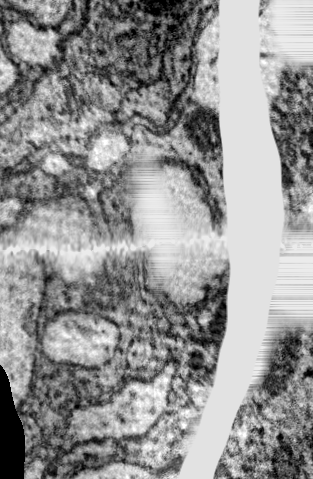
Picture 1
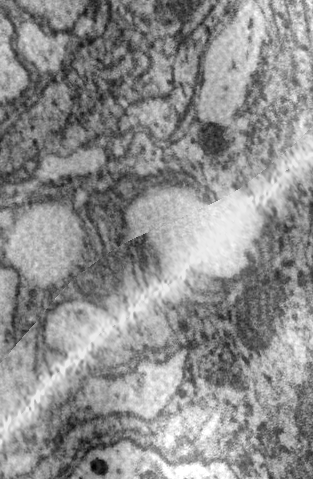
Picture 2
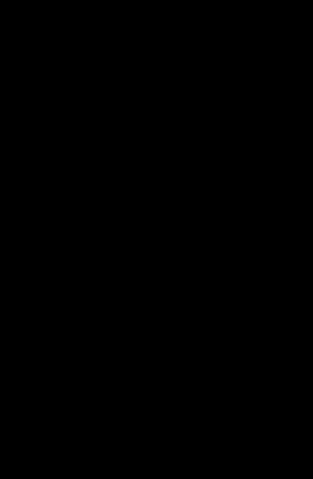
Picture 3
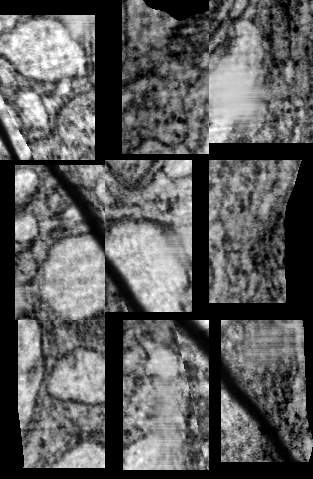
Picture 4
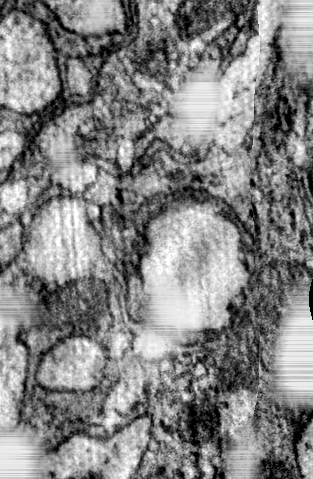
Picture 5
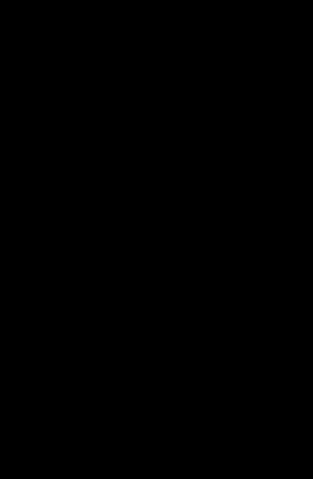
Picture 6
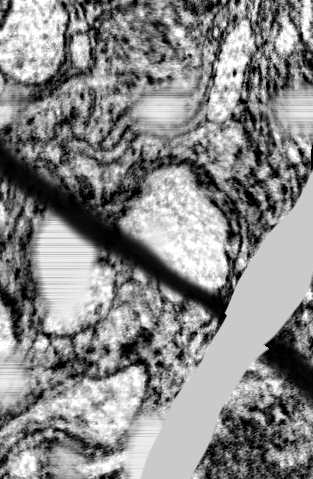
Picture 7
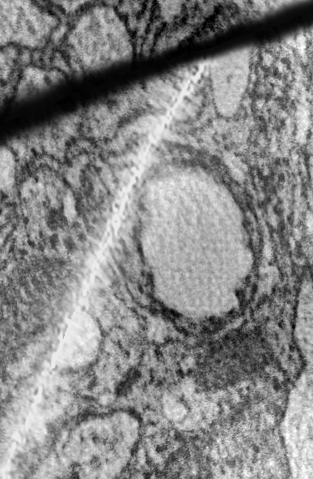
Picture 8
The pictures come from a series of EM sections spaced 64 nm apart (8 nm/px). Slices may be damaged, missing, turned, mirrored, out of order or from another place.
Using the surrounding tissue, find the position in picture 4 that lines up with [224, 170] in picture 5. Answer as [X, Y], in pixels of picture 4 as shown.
[170, 203]

